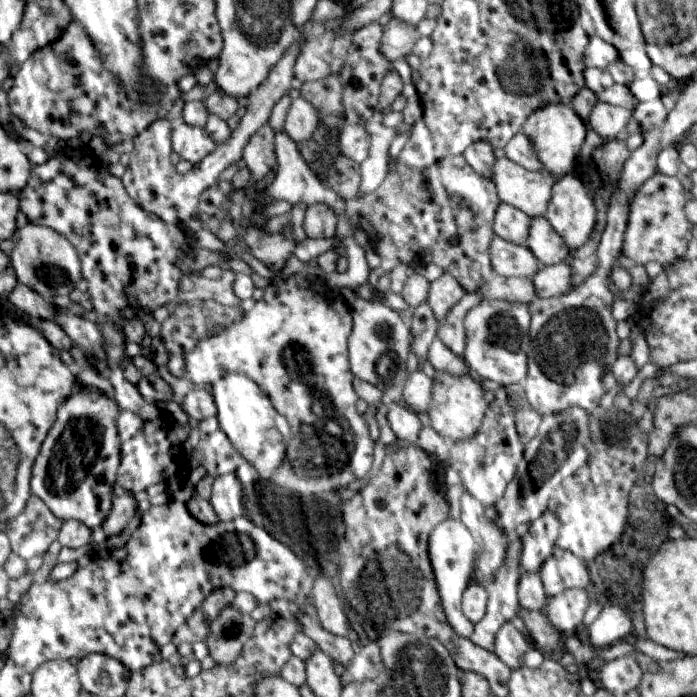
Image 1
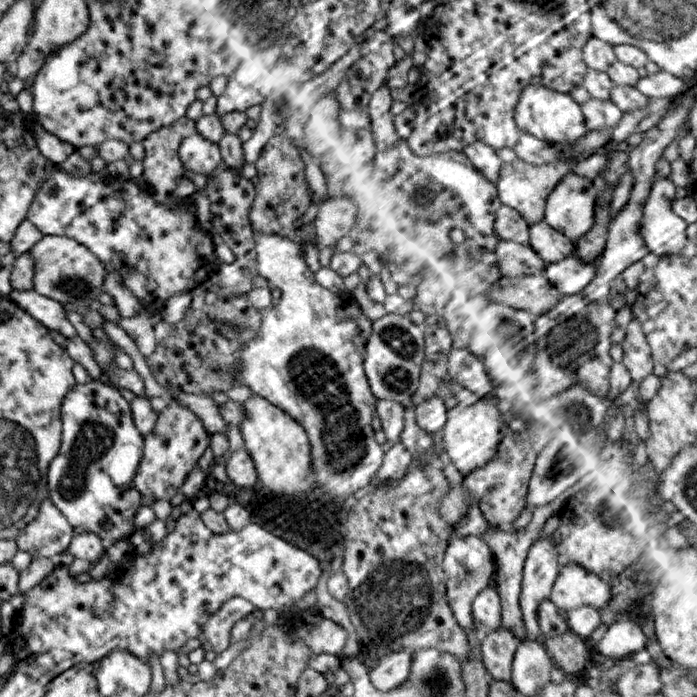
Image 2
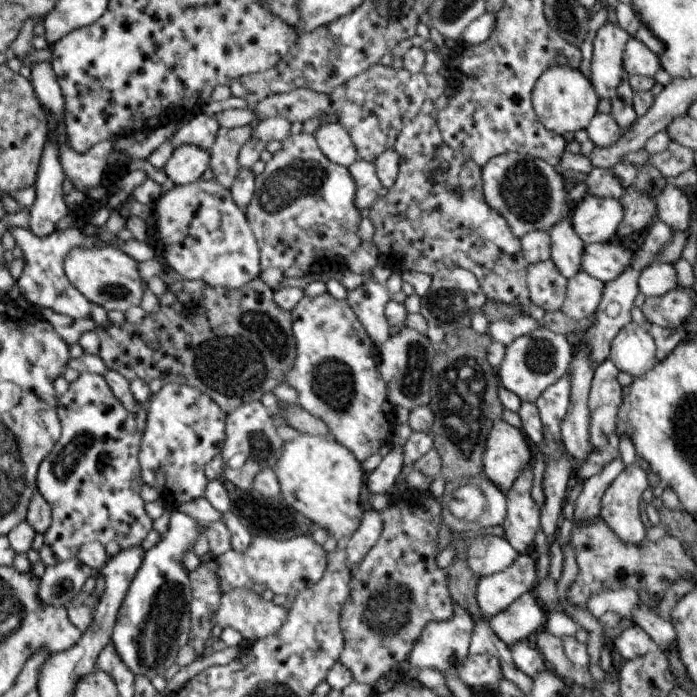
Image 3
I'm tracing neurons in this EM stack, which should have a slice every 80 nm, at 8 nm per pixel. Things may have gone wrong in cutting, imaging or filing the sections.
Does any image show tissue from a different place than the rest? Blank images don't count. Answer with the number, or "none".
none

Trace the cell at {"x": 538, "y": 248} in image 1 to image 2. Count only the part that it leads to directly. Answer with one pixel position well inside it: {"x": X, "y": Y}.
{"x": 552, "y": 246}

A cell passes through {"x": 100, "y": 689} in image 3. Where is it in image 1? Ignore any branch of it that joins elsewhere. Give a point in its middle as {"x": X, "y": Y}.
{"x": 55, "y": 687}

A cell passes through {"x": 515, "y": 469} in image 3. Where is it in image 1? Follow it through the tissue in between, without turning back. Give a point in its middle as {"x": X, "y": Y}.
{"x": 458, "y": 409}

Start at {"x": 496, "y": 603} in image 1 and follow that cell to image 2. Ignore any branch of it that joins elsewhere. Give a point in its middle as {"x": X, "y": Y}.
{"x": 499, "y": 649}

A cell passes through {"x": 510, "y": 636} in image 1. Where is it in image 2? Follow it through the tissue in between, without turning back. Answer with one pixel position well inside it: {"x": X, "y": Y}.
{"x": 532, "y": 667}

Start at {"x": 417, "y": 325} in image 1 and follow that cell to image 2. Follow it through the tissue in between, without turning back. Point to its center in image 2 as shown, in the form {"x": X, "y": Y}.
{"x": 438, "y": 344}

